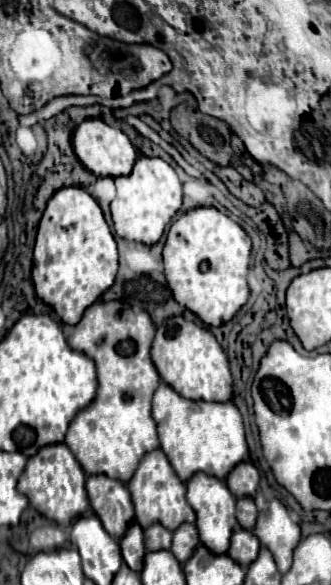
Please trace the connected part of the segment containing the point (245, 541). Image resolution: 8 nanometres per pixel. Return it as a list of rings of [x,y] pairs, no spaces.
[[[235,527],[233,529],[231,545],[229,545],[229,551],[227,551],[227,555],[231,559],[237,559],[237,563],[247,567],[249,563],[253,563],[253,559],[257,559],[259,549],[261,549],[261,543],[253,535],[253,531],[243,529],[243,527]]]

